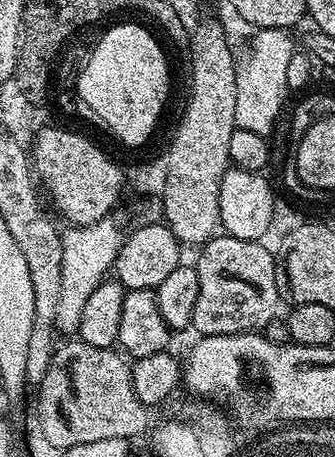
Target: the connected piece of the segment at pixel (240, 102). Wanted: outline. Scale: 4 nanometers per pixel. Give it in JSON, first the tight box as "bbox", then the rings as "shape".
{"bbox":[235,29,297,138],"shape":[[[255,29],[252,34],[251,50],[238,66],[235,124],[245,131],[257,131],[257,135],[270,138],[289,95],[286,71],[297,45],[291,42],[292,34],[286,29]]]}

